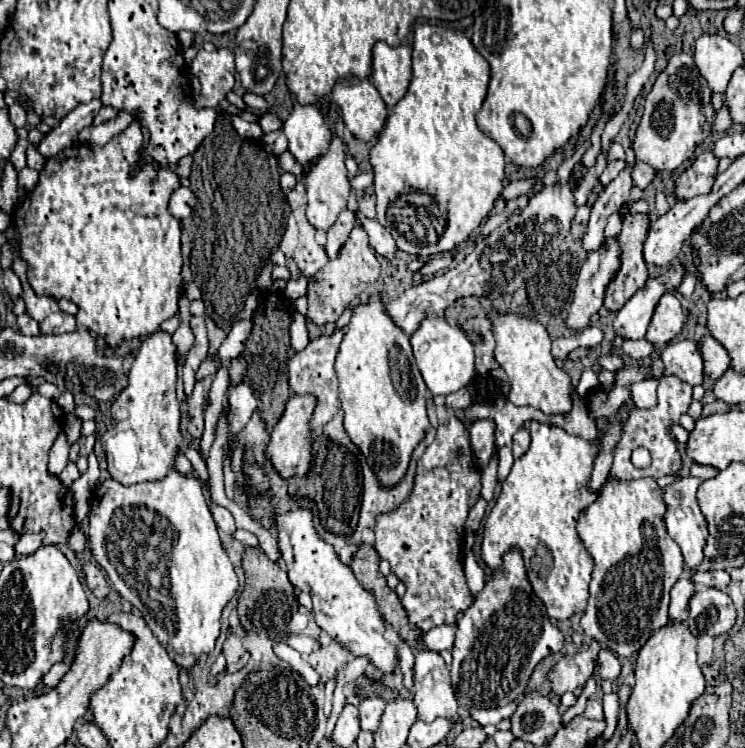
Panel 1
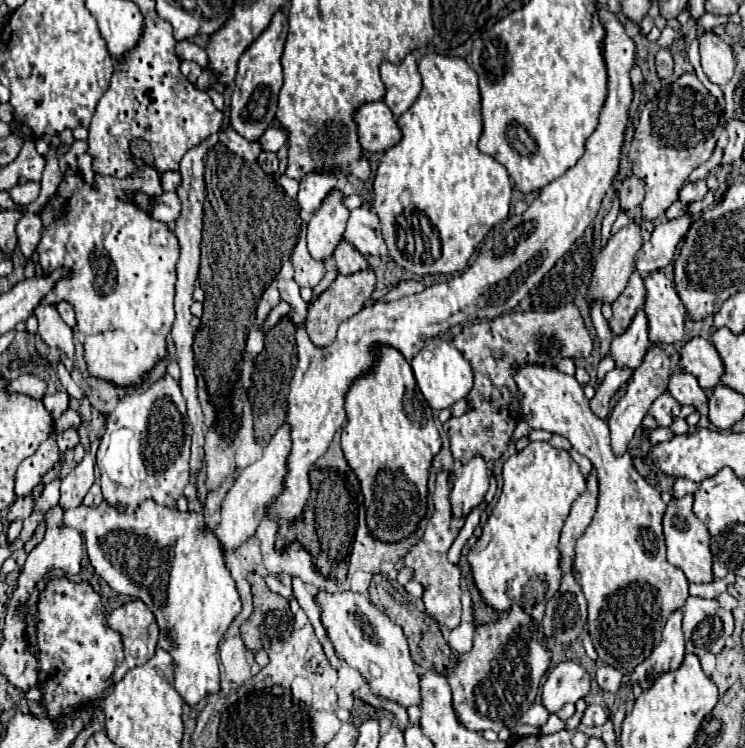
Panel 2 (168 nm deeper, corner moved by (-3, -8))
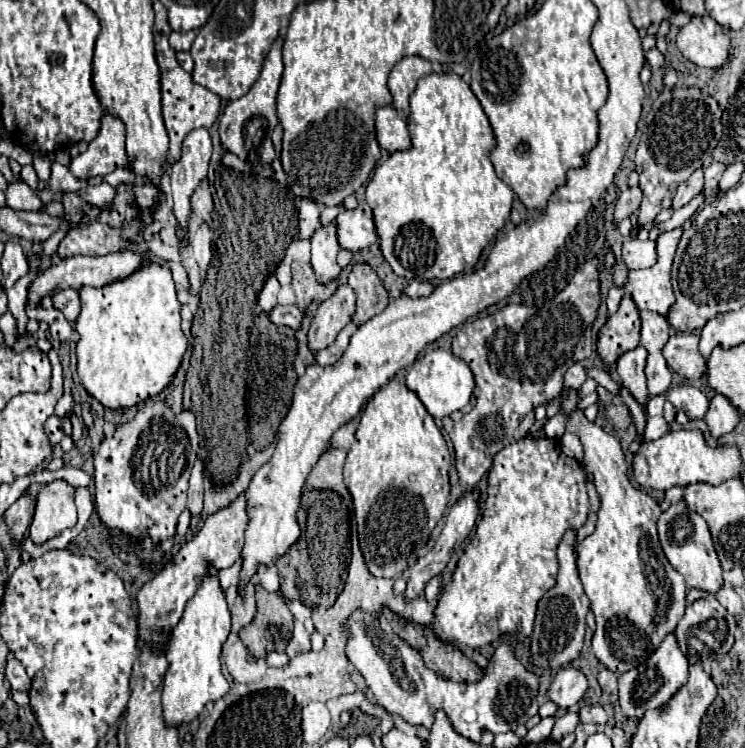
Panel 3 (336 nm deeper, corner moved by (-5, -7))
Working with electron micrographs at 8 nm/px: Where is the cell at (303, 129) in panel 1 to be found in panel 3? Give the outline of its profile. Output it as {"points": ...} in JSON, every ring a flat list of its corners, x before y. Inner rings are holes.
{"points":[[303,201,299,211,299,239,311,239,319,227,319,205,315,205,315,201]]}

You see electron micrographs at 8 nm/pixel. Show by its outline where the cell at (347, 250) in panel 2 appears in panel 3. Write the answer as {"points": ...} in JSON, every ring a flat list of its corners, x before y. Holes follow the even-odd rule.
{"points":[[355,265,349,275,349,285,357,295,357,311,353,313,353,323,357,327,389,305,389,295,369,265]]}

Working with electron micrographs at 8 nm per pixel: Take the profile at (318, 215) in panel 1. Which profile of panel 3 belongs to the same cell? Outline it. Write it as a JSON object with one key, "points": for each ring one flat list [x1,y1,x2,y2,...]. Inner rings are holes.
{"points":[[325,225,311,237,311,267,319,283,331,283,343,271,337,265,339,243,335,237,335,225]]}

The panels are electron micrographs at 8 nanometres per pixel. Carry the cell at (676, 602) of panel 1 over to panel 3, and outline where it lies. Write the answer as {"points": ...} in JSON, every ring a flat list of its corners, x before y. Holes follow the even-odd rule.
{"points":[[669,633,665,637,665,641,661,643,661,647,651,655,651,659,645,665,619,675,619,705,621,705,621,711,627,719,639,721,639,719,643,719,645,711,659,709,659,707,667,705,673,699,673,695,685,683,687,683,687,659,679,651,675,635]]}

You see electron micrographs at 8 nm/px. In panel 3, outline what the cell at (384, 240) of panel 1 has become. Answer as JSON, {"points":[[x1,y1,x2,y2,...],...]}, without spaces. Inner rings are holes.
{"points":[[361,207,339,213,333,219,333,225,337,227,337,241,343,249,361,251,367,245,379,241,373,219]]}

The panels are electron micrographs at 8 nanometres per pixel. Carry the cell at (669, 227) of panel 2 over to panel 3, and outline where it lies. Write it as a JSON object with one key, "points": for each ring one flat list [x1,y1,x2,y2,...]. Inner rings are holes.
{"points":[[629,239,623,243,623,263,627,269,647,269,655,265,655,243]]}

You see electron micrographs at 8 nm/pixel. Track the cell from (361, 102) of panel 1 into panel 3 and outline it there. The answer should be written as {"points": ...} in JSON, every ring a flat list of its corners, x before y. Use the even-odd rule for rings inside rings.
{"points":[[391,105,377,109,375,129,377,129,377,141,379,141,381,149,385,149,389,153,411,149,407,121,401,119]]}

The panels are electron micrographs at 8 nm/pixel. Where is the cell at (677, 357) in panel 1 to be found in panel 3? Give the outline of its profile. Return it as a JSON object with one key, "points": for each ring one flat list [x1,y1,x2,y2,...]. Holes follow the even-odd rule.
{"points":[[681,385,677,389,671,389,665,395,653,397,647,405,651,405,651,411,663,409,666,400,671,401,675,405,675,409,685,411,689,419,703,419,707,413,707,407,709,407,709,399,705,397,705,393,691,385]]}

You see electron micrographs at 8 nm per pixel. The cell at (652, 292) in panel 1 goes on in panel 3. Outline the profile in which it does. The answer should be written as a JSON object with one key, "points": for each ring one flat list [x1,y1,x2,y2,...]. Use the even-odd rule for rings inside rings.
{"points":[[639,345,633,351,627,351,623,357,617,361,617,373,621,377,621,385,633,395,633,399,639,405,647,405,649,401,649,391,647,391,647,379,645,379,645,359,647,351,643,345]]}

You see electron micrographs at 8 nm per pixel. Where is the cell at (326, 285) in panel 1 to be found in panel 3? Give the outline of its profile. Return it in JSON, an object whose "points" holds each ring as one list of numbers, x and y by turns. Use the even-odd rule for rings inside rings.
{"points":[[339,285,333,297,323,301,311,319,307,333,307,345,311,353,317,353,333,345,339,331,351,321,355,313,355,293,349,285]]}

